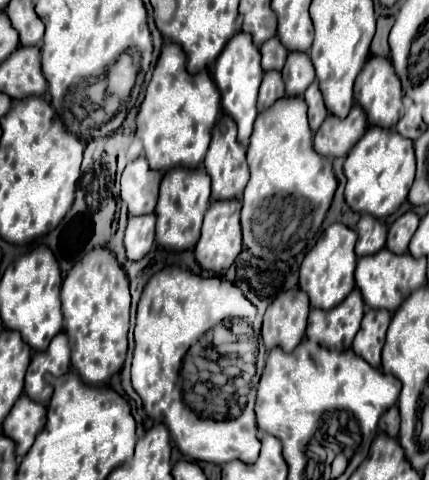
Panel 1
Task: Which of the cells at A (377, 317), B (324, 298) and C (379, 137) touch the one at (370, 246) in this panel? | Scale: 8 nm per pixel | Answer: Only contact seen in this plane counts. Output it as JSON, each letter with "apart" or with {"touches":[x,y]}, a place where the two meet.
{"A":"apart","B":{"touches":[355,242]},"C":{"touches":[372,216]}}

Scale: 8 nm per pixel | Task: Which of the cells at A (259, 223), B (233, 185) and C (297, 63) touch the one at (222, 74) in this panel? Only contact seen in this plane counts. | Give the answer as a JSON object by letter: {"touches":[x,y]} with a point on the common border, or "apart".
{"A":{"touches":[252,129]},"B":{"touches":[236,127]},"C":"apart"}

